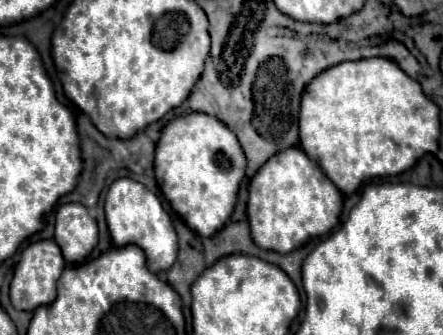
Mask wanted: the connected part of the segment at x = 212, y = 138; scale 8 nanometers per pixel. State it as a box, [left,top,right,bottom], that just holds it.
[155,113,245,237]

